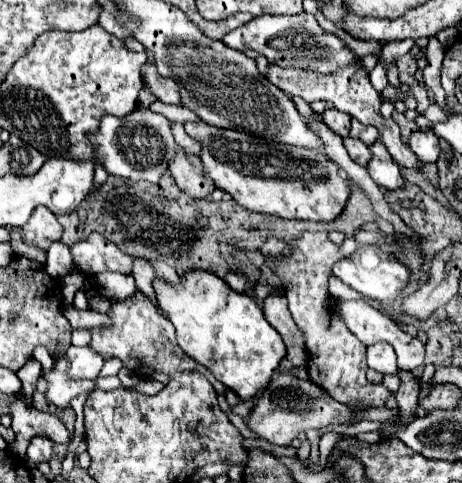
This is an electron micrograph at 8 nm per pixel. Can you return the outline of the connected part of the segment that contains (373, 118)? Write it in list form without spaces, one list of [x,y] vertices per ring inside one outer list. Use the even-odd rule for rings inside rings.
[[[360,60],[352,62],[350,66],[344,66],[340,68],[338,72],[332,72],[332,74],[318,74],[314,70],[304,70],[304,68],[280,68],[276,64],[270,64],[268,66],[268,74],[266,78],[278,86],[284,94],[288,96],[300,96],[304,102],[312,104],[312,102],[318,102],[318,100],[324,100],[324,102],[330,102],[334,108],[342,110],[342,112],[348,112],[352,118],[360,120],[362,124],[370,124],[374,128],[378,128],[382,140],[384,140],[384,146],[388,148],[390,156],[394,158],[394,162],[398,166],[406,166],[406,168],[418,168],[420,170],[420,162],[416,160],[416,154],[410,152],[410,148],[400,140],[400,130],[398,130],[398,124],[392,120],[392,118],[384,118],[380,114],[380,104],[382,104],[382,98],[380,94],[372,88],[370,80],[368,80],[368,70],[362,66]]]

